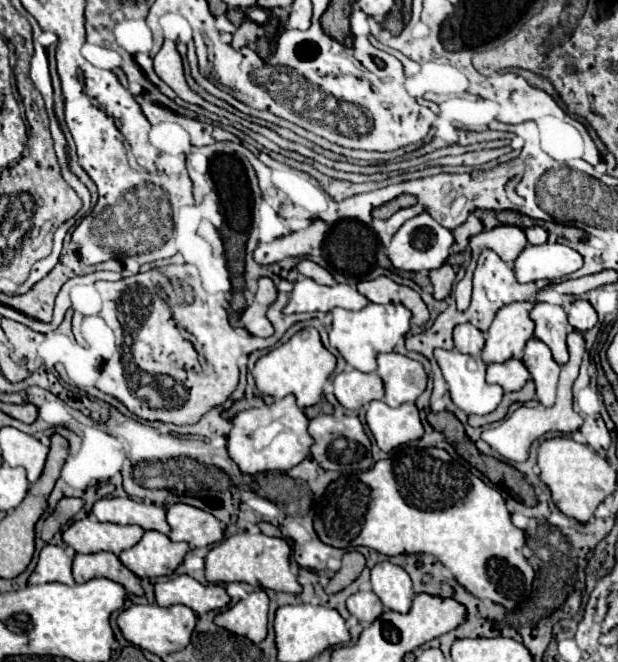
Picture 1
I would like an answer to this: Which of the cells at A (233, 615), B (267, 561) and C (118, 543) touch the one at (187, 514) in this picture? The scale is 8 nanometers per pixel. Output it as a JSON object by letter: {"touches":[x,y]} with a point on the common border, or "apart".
{"A":"apart","B":{"touches":[216,542]},"C":"apart"}

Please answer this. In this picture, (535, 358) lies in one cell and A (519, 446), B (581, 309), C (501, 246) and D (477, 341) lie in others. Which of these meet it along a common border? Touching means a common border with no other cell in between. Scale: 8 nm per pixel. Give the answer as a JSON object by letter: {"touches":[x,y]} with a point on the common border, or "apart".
{"A":{"touches":[555,393]},"B":"apart","C":"apart","D":"apart"}

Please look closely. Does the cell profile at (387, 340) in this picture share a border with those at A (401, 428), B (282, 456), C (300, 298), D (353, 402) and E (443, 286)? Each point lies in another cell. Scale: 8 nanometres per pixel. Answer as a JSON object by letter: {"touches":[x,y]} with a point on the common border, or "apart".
{"A":"apart","B":"apart","C":{"touches":[351,309]},"D":{"touches":[365,371]},"E":"apart"}

